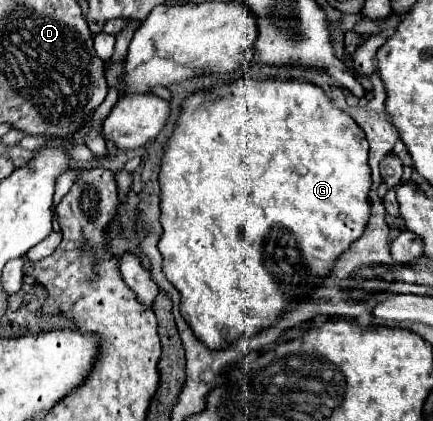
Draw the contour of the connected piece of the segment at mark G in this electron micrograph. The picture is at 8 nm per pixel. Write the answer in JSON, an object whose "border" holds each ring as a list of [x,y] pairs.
{"border":[[[239,79],[231,85],[223,85],[221,89],[211,89],[203,93],[195,93],[185,99],[179,123],[165,147],[163,165],[159,173],[163,197],[161,197],[161,225],[163,235],[159,241],[159,251],[163,255],[163,275],[181,295],[181,315],[187,325],[193,329],[197,339],[207,345],[207,349],[219,351],[221,347],[231,347],[239,339],[247,335],[255,335],[263,329],[273,327],[287,307],[299,305],[307,301],[319,287],[323,279],[327,279],[327,271],[335,265],[335,259],[359,235],[363,235],[363,227],[367,227],[367,219],[371,215],[371,169],[367,165],[367,139],[359,125],[343,111],[339,111],[331,99],[317,87],[305,81],[251,81]]]}

